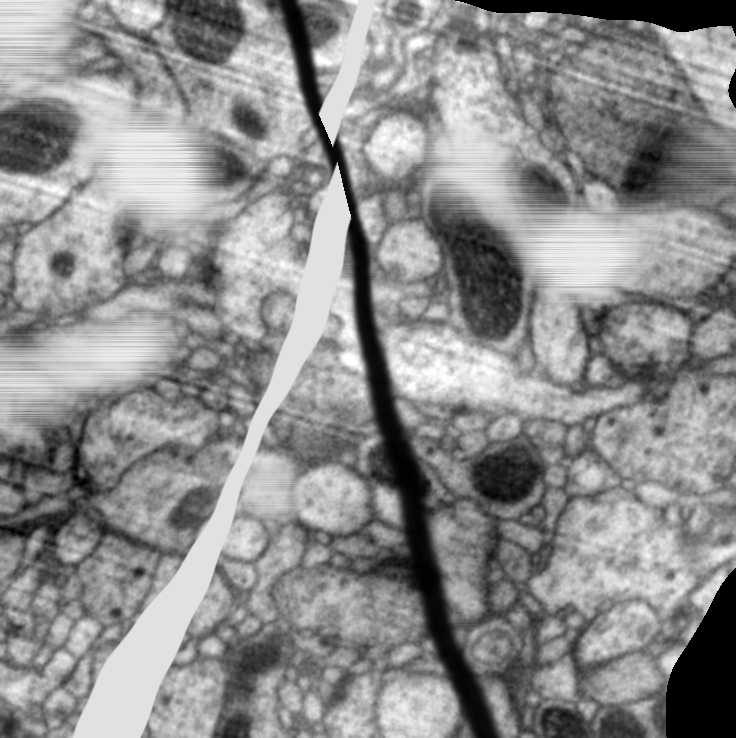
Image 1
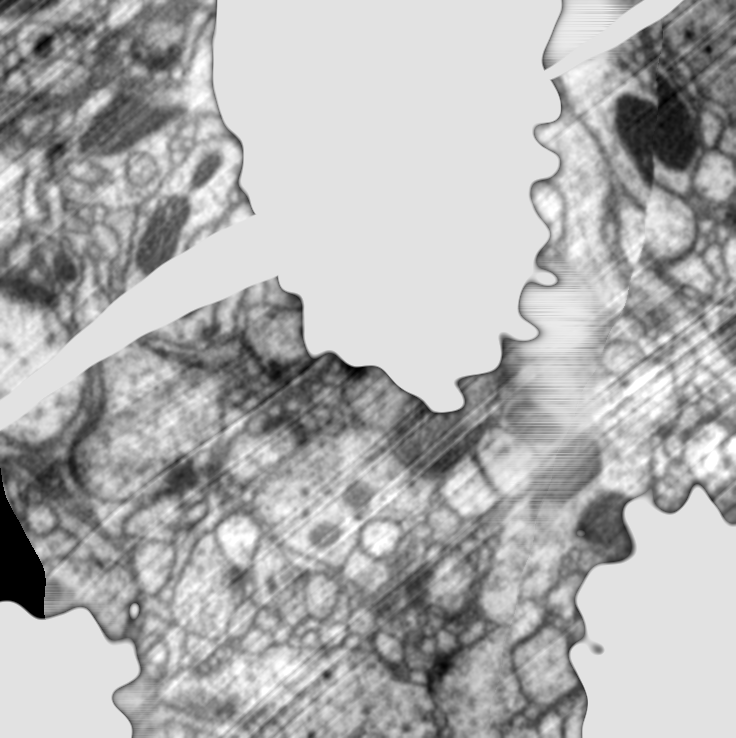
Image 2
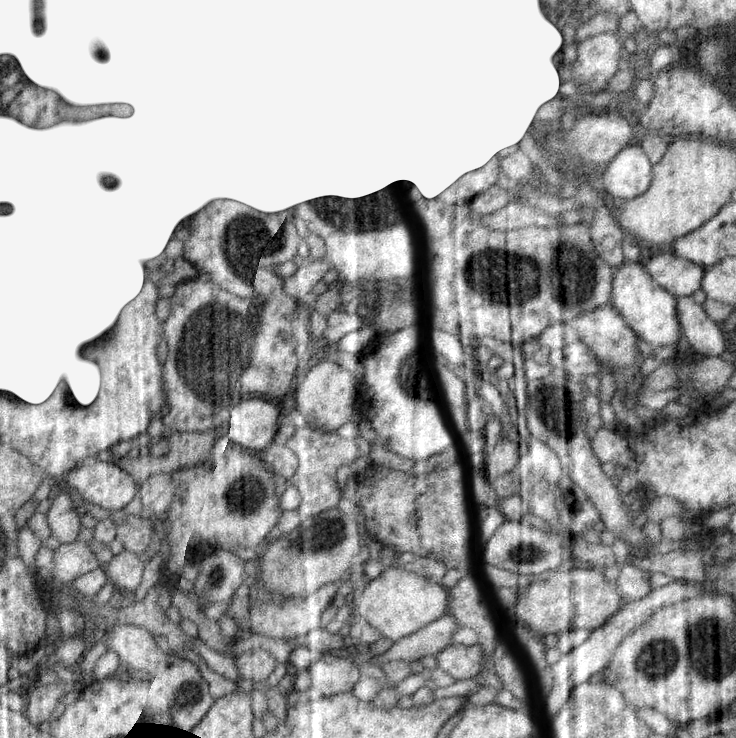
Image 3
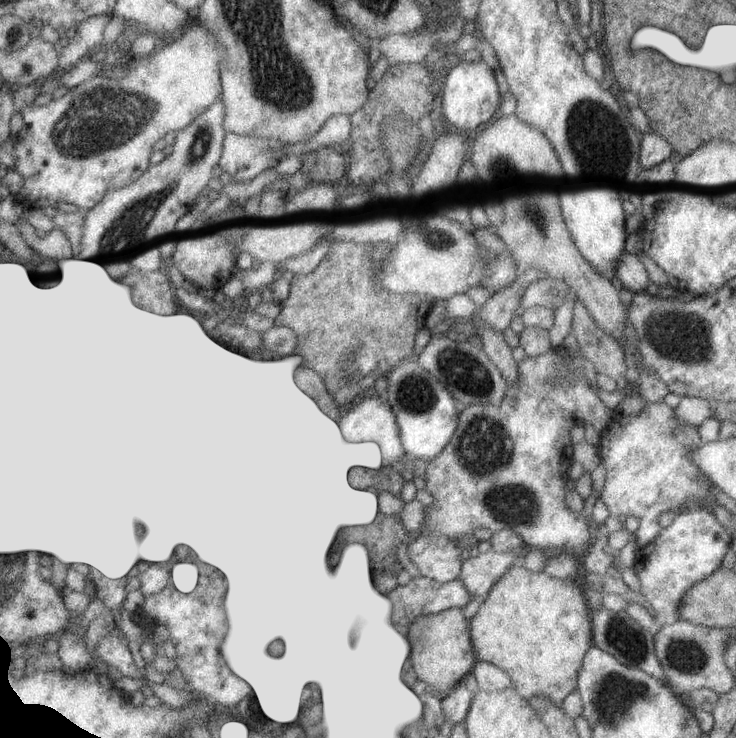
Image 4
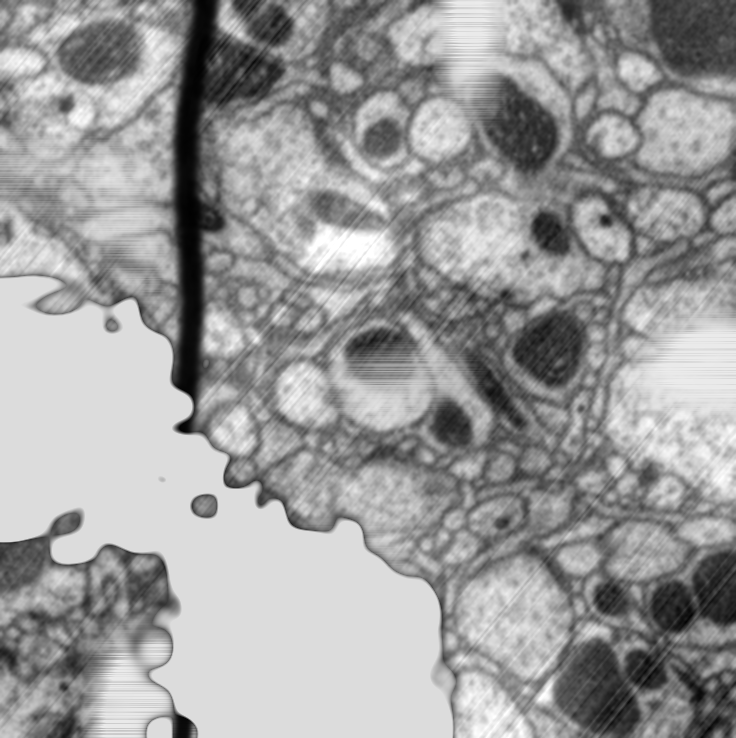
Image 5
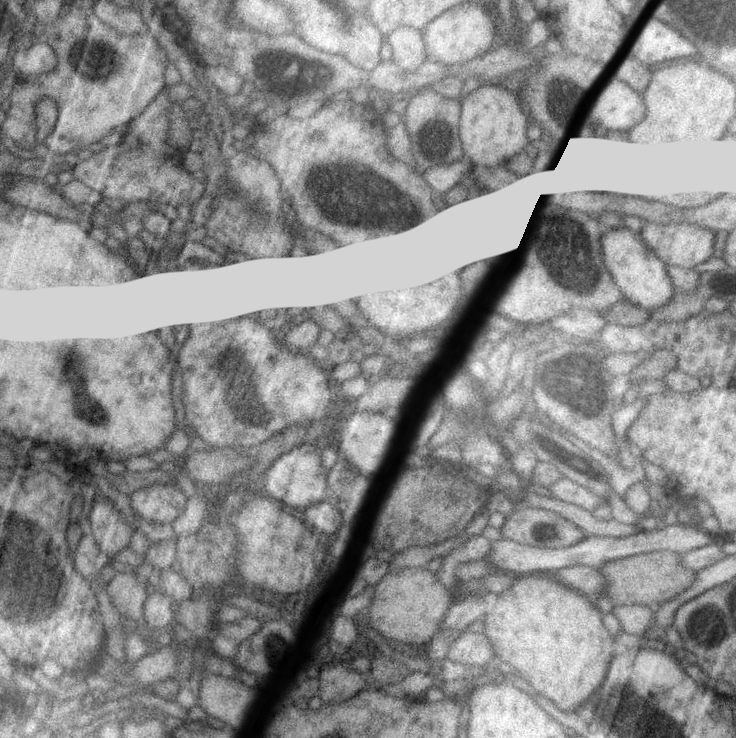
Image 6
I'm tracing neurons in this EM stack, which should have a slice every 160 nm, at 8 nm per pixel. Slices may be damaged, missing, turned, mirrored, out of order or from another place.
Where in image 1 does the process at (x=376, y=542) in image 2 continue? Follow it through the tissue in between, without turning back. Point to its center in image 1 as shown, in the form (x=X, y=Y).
(x=243, y=539)

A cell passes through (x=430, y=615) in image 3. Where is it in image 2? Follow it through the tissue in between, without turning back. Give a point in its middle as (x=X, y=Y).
(x=546, y=667)

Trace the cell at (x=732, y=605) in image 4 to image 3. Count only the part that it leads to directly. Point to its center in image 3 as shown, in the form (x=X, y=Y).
(x=562, y=602)

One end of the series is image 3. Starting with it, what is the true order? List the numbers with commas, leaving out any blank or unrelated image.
3, 6, 5, 1, 4, 2

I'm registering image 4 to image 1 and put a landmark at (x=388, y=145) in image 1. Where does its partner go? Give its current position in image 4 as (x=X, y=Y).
(x=446, y=109)

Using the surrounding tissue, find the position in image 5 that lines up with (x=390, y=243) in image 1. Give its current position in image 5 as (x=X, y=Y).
(x=425, y=121)

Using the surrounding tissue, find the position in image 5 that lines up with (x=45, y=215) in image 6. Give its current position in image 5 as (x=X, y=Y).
(x=37, y=225)

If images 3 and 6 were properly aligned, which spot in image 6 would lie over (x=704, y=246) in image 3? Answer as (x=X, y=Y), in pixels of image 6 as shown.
(x=702, y=221)

